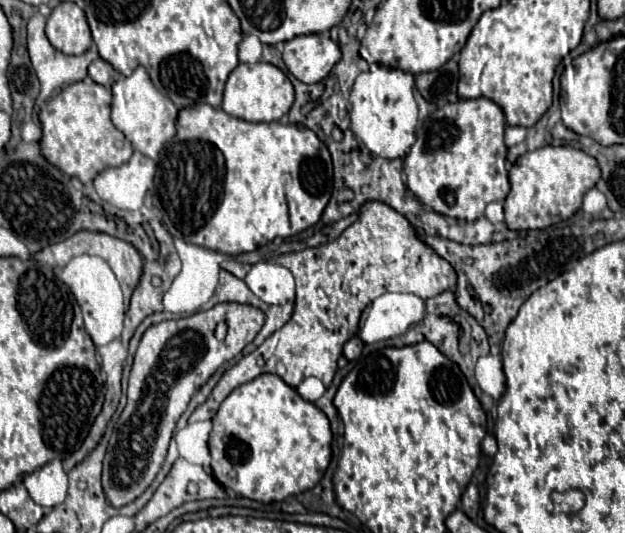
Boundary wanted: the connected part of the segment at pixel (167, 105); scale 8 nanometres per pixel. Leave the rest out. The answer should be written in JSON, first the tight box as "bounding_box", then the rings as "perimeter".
{"bounding_box":[111,67,177,159],"perimeter":[[[137,67],[131,77],[121,77],[112,85],[111,121],[131,141],[133,149],[157,159],[161,147],[175,135],[177,107],[155,89],[147,71]]]}

